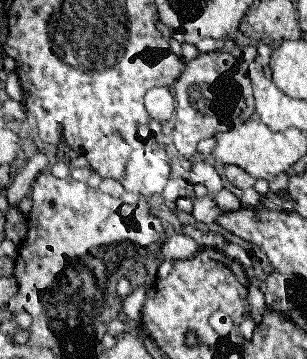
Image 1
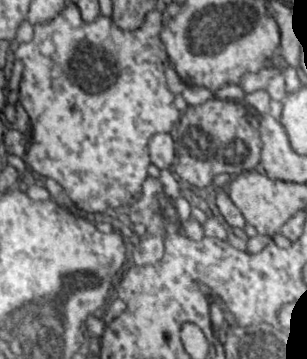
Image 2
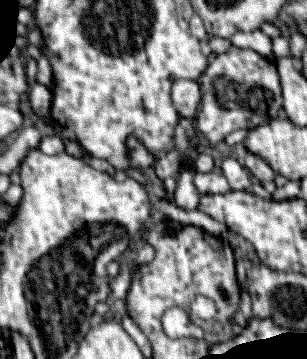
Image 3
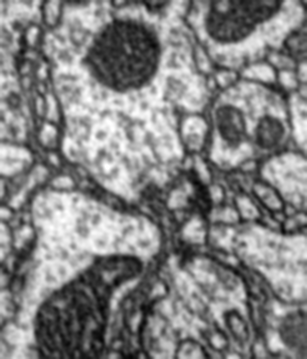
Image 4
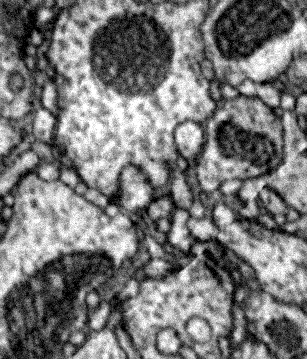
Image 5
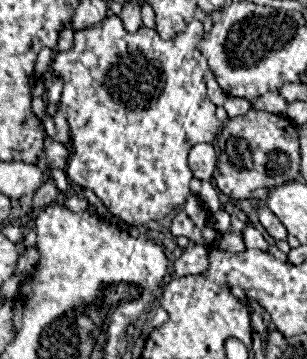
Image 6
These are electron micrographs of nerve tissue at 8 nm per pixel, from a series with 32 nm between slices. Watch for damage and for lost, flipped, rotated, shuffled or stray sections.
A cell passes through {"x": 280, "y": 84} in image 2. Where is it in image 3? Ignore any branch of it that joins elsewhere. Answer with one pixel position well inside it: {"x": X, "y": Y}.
{"x": 298, "y": 42}

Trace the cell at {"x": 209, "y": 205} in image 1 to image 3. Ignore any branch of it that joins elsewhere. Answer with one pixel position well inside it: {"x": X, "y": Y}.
{"x": 187, "y": 197}

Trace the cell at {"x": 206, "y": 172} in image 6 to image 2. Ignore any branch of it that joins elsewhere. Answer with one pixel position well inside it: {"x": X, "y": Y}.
{"x": 163, "y": 151}

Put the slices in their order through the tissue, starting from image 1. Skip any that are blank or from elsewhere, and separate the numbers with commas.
1, 5, 3, 4, 6, 2

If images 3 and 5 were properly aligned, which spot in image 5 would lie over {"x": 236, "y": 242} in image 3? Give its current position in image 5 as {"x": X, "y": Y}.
{"x": 238, "y": 269}

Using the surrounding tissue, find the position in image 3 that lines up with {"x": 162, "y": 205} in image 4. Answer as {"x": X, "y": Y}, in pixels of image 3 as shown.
{"x": 152, "y": 171}

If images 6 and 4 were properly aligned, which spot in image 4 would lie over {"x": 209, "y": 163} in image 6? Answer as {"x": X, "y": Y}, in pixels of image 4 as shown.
{"x": 201, "y": 134}

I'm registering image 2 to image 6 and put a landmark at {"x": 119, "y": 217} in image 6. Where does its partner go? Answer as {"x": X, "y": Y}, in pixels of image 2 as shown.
{"x": 77, "y": 206}

